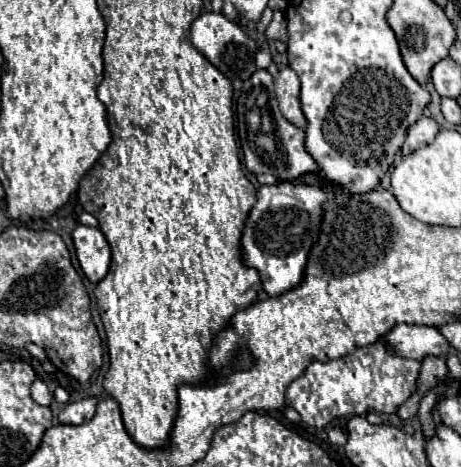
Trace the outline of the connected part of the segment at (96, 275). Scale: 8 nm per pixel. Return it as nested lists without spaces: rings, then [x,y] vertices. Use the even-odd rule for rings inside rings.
[[[78,224],[72,232],[78,262],[90,282],[100,282],[110,266],[110,246],[100,228]]]

